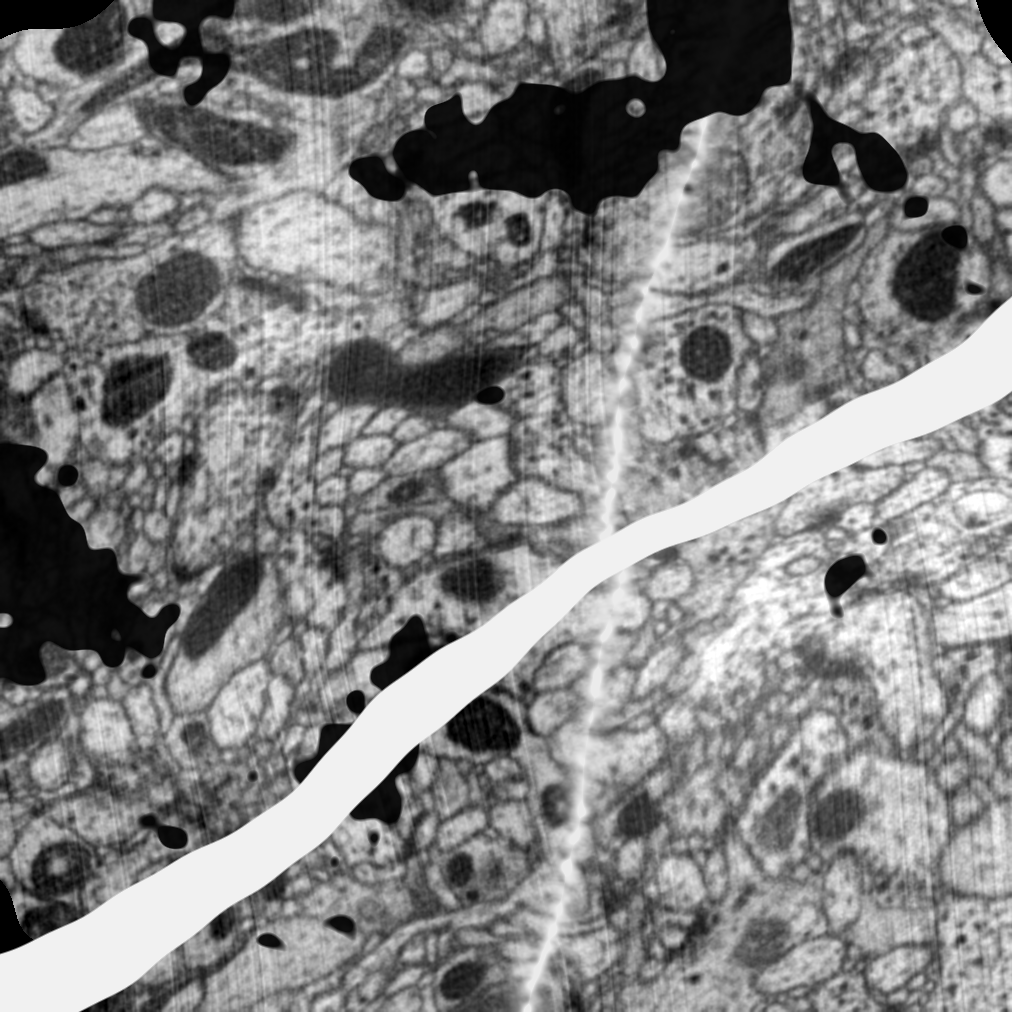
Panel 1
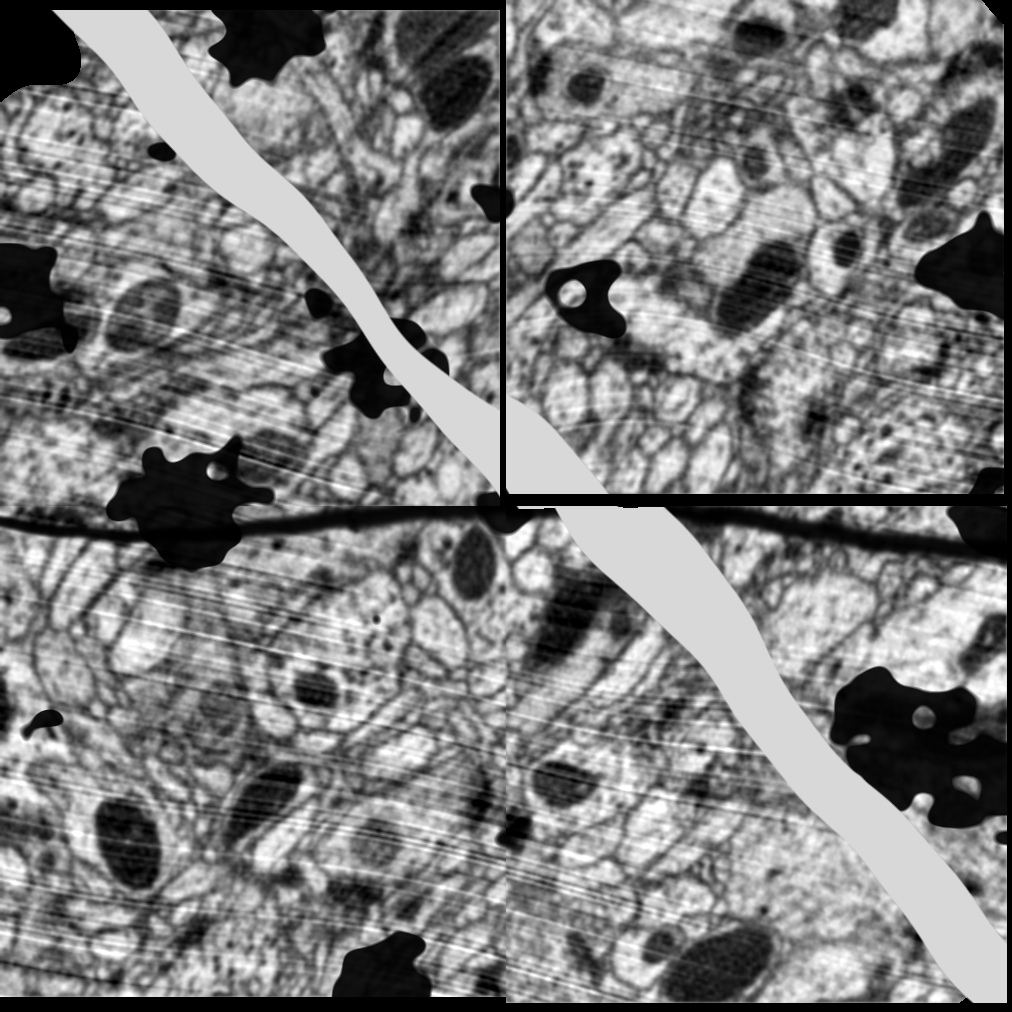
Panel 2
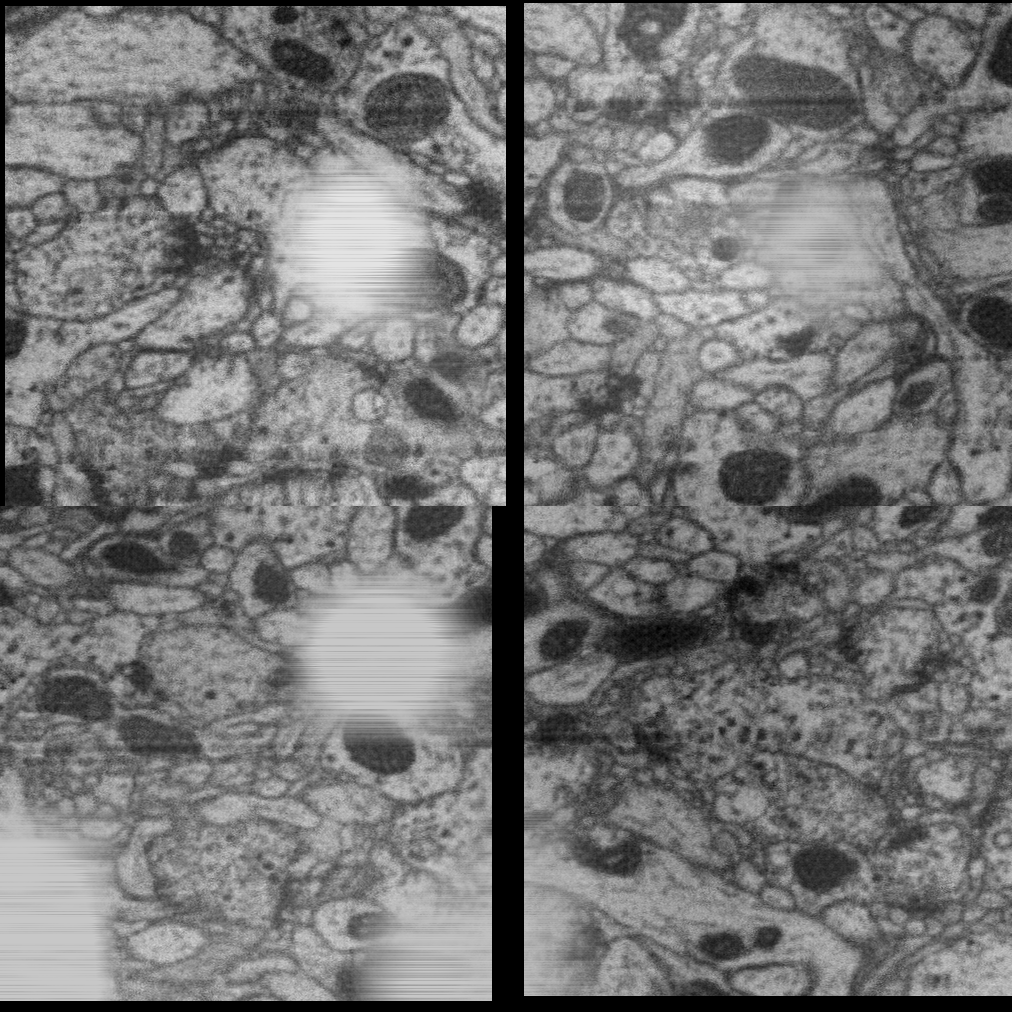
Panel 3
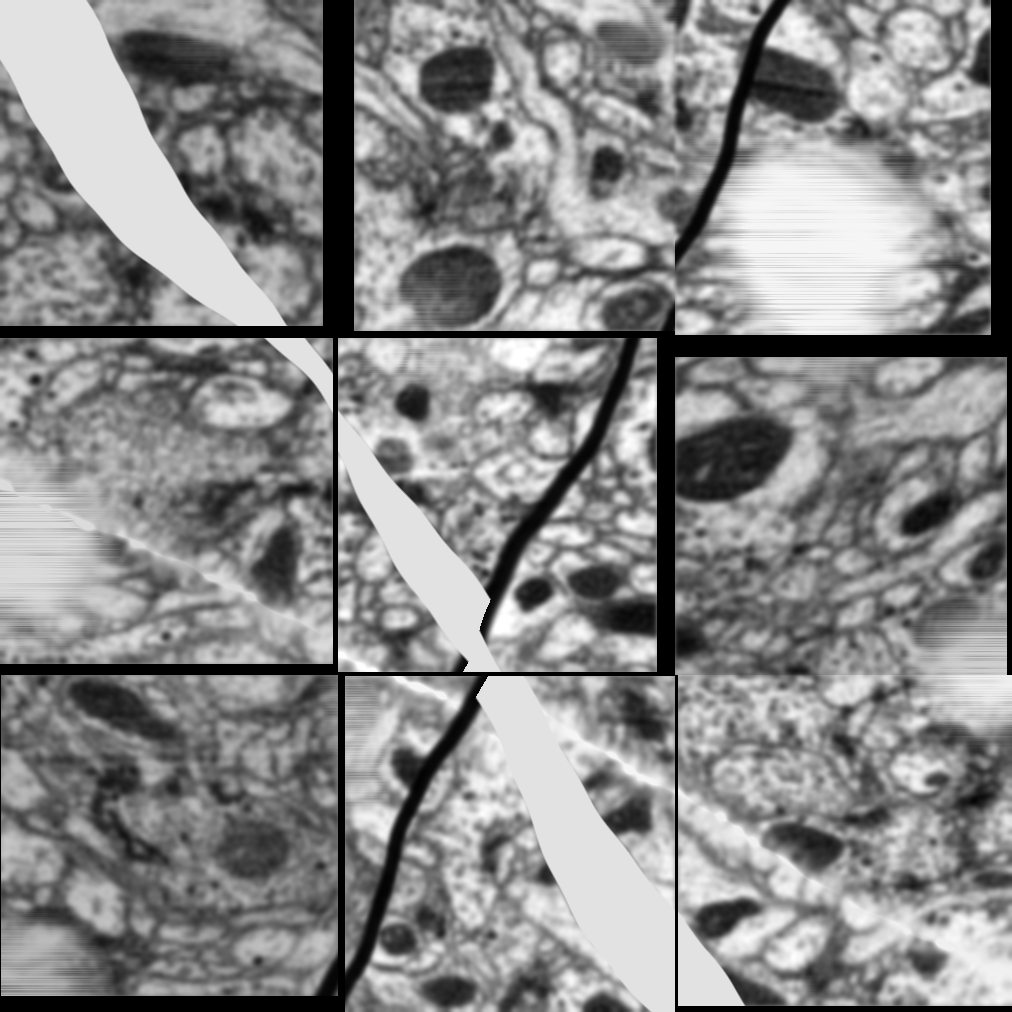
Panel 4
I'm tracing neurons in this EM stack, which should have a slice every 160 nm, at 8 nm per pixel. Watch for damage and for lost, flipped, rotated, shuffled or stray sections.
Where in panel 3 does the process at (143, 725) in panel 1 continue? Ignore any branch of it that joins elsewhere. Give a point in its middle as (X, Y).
(946, 491)

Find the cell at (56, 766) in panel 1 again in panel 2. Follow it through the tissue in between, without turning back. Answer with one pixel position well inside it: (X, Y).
(906, 102)

